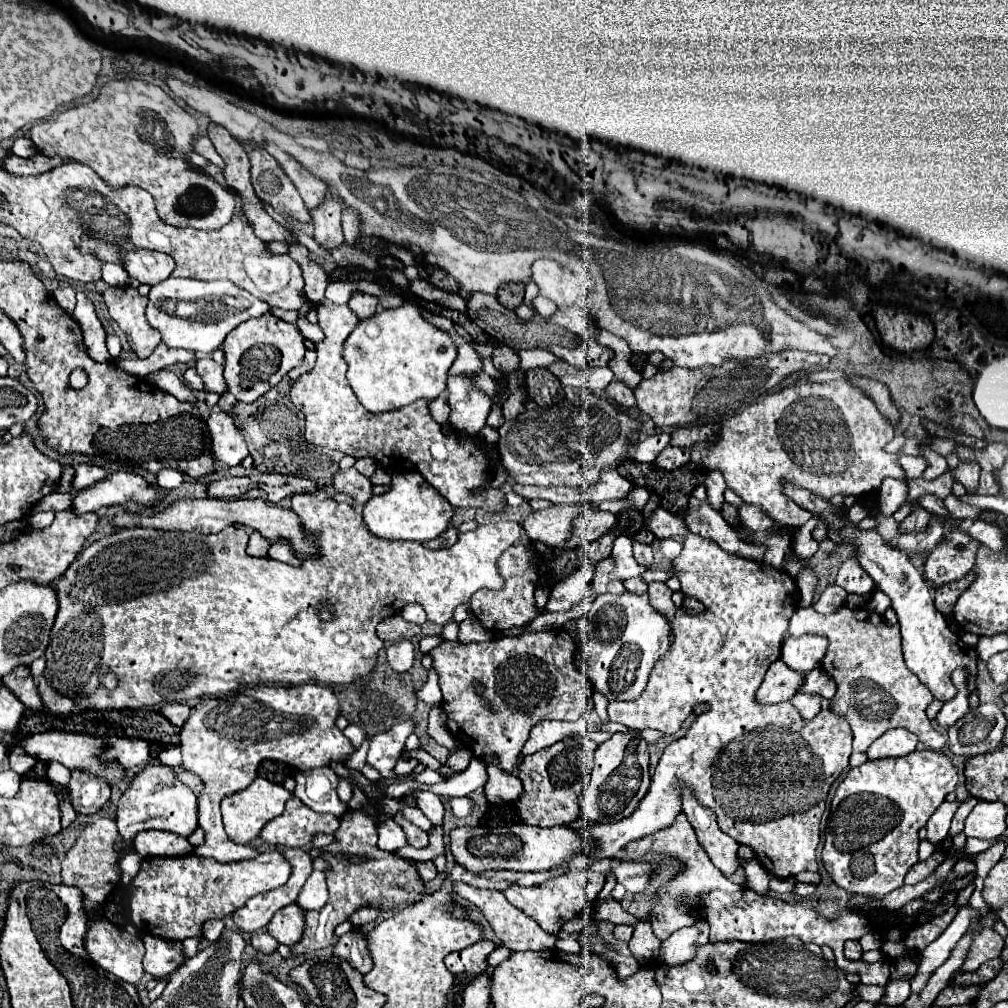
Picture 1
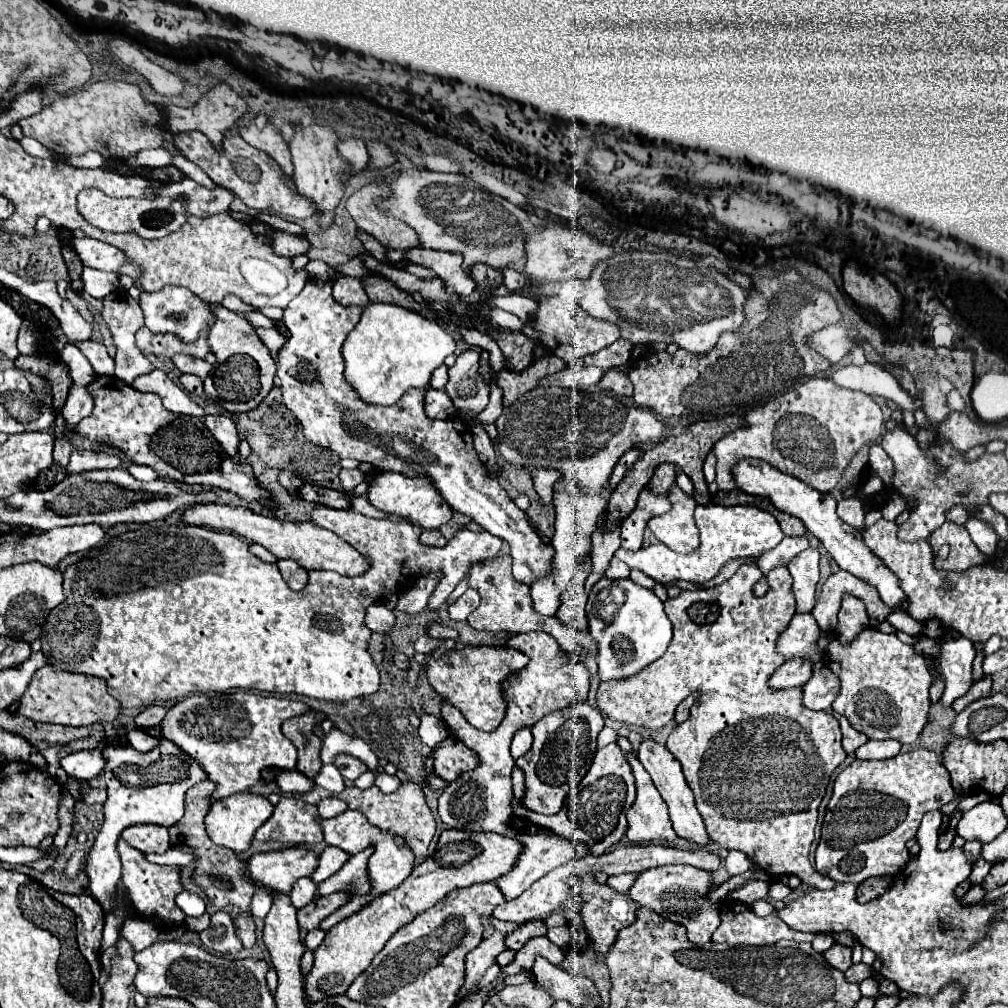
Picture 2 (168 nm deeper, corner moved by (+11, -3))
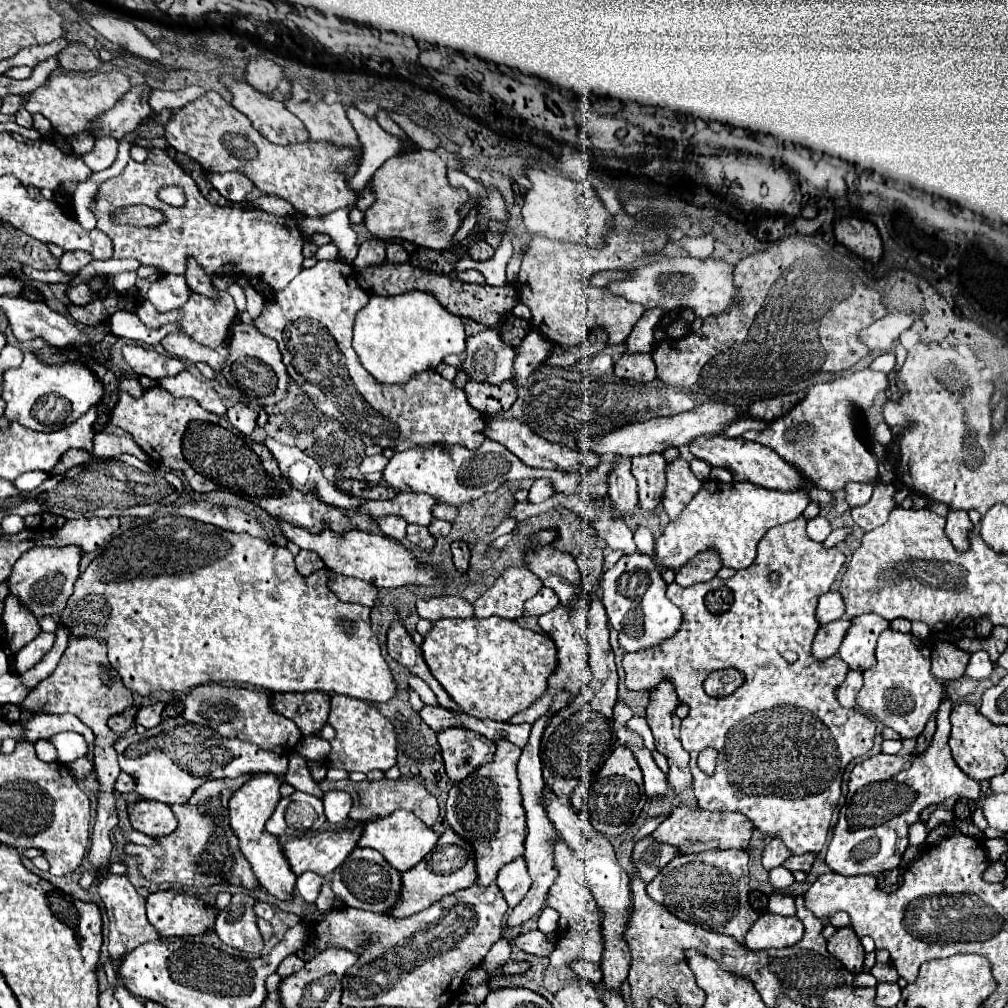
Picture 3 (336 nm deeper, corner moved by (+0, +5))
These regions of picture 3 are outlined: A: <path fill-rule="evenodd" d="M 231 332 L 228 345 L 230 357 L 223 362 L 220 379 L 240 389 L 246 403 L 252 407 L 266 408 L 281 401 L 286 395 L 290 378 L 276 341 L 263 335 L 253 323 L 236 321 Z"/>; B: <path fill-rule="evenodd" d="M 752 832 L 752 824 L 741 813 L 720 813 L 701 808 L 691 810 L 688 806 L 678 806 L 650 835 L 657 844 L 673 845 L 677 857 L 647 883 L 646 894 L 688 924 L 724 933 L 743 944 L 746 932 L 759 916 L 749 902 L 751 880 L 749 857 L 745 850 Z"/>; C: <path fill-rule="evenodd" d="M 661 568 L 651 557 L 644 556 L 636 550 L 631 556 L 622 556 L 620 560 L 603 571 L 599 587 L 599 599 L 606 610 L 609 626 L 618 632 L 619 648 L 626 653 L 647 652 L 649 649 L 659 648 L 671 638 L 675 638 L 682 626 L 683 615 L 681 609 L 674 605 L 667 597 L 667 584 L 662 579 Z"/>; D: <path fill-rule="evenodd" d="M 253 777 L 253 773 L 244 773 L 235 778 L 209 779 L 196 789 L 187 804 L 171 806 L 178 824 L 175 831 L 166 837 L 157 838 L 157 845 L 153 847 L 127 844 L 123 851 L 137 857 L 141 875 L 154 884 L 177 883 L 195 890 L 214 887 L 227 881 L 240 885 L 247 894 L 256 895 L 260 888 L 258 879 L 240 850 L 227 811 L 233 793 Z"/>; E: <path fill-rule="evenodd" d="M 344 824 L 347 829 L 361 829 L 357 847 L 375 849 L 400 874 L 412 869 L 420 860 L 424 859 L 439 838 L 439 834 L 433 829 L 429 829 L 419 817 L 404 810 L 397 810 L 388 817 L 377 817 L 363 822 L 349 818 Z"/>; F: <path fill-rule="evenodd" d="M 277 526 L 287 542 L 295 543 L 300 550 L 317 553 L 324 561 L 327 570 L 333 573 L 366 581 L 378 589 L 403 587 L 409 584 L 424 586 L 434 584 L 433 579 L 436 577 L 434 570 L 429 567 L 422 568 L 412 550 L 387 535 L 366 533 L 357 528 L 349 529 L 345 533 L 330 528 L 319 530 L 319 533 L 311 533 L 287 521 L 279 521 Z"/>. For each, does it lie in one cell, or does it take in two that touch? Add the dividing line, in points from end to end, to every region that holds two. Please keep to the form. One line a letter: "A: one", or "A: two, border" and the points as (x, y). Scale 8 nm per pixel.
A: one
B: two, border (744, 850), (741, 848), (714, 848), (695, 853), (677, 854)
C: one
D: one
E: one
F: one

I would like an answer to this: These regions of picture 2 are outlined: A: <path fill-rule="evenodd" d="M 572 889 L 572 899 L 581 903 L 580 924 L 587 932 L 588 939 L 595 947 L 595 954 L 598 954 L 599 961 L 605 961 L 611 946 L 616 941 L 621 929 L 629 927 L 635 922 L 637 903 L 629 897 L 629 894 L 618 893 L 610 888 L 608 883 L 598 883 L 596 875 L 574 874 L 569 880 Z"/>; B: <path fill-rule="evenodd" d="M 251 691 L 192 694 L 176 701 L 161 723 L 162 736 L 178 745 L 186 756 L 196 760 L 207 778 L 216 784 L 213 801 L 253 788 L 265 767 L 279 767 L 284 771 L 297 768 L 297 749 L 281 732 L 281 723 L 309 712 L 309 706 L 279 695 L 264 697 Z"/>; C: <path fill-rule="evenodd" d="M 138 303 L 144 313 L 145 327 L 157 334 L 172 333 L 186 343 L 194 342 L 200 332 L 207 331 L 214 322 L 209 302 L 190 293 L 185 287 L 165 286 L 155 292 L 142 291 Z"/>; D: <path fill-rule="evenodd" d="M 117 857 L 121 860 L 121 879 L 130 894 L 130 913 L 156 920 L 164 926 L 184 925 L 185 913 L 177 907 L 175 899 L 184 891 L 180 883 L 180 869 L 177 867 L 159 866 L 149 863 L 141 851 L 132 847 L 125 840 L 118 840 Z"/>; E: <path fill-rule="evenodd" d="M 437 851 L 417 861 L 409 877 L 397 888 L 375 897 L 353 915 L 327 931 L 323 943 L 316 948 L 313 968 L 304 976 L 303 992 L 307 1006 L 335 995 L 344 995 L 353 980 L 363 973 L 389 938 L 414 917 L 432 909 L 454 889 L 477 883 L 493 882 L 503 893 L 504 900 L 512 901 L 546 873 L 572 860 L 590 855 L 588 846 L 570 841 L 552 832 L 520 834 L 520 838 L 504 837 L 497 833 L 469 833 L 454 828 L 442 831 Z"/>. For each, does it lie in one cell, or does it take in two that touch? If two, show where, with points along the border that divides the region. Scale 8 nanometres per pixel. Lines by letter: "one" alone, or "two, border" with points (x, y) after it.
A: one
B: one
C: one
D: one
E: two, border (518, 838), (521, 849), (515, 863), (503, 875), (498, 876), (492, 881)

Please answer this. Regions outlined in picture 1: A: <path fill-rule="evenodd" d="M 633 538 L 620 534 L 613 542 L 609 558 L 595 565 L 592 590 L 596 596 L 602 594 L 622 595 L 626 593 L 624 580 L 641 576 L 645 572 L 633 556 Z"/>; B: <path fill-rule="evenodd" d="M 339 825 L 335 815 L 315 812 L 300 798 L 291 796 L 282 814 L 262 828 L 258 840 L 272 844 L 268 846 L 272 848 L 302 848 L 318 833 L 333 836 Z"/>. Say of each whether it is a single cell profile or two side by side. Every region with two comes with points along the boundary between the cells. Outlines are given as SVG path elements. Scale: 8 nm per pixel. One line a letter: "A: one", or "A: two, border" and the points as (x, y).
A: two, border (610, 557), (612, 566), (609, 576), (622, 583)
B: one

